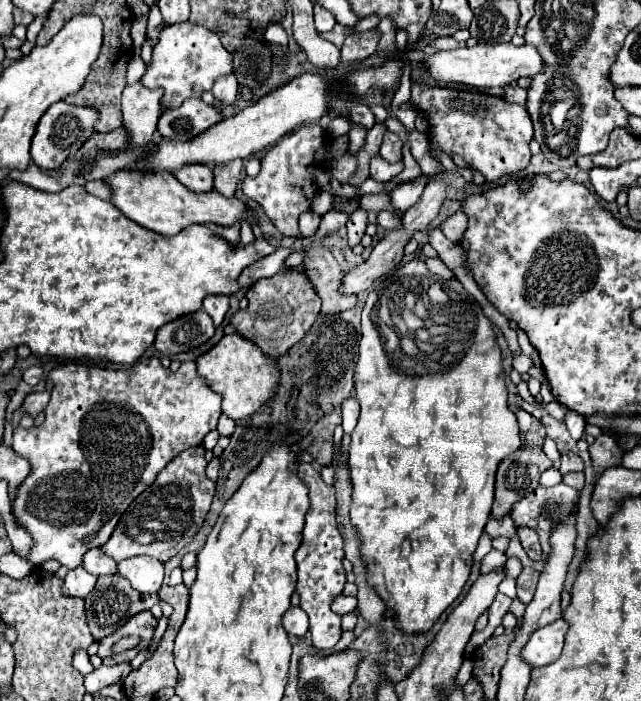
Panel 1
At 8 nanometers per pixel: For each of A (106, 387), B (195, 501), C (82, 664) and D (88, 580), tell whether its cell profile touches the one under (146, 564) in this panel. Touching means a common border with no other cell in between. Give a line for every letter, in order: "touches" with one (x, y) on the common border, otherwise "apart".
A: apart
B: touches (142, 554)
C: apart
D: apart

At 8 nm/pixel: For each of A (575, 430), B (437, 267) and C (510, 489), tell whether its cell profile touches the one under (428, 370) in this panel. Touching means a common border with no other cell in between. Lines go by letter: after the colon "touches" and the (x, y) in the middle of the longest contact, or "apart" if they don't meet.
A: apart
B: touches (443, 279)
C: touches (505, 457)

